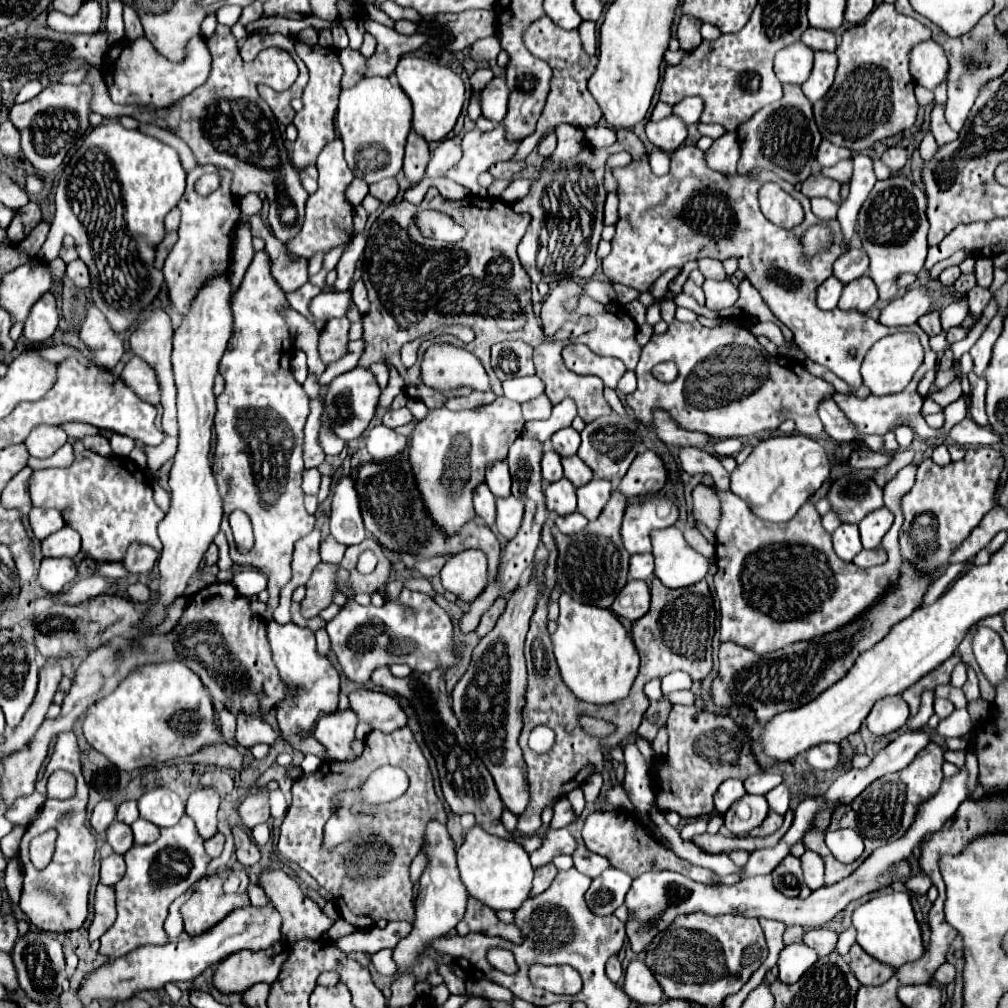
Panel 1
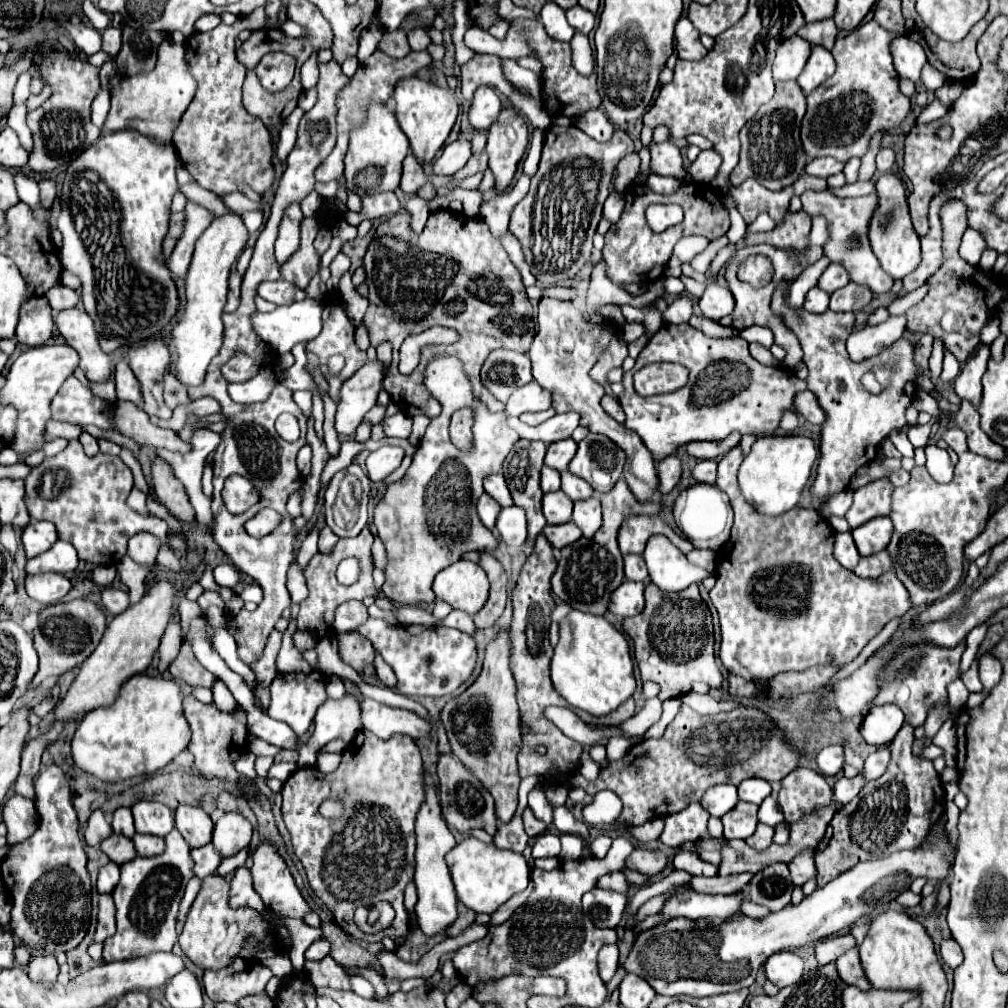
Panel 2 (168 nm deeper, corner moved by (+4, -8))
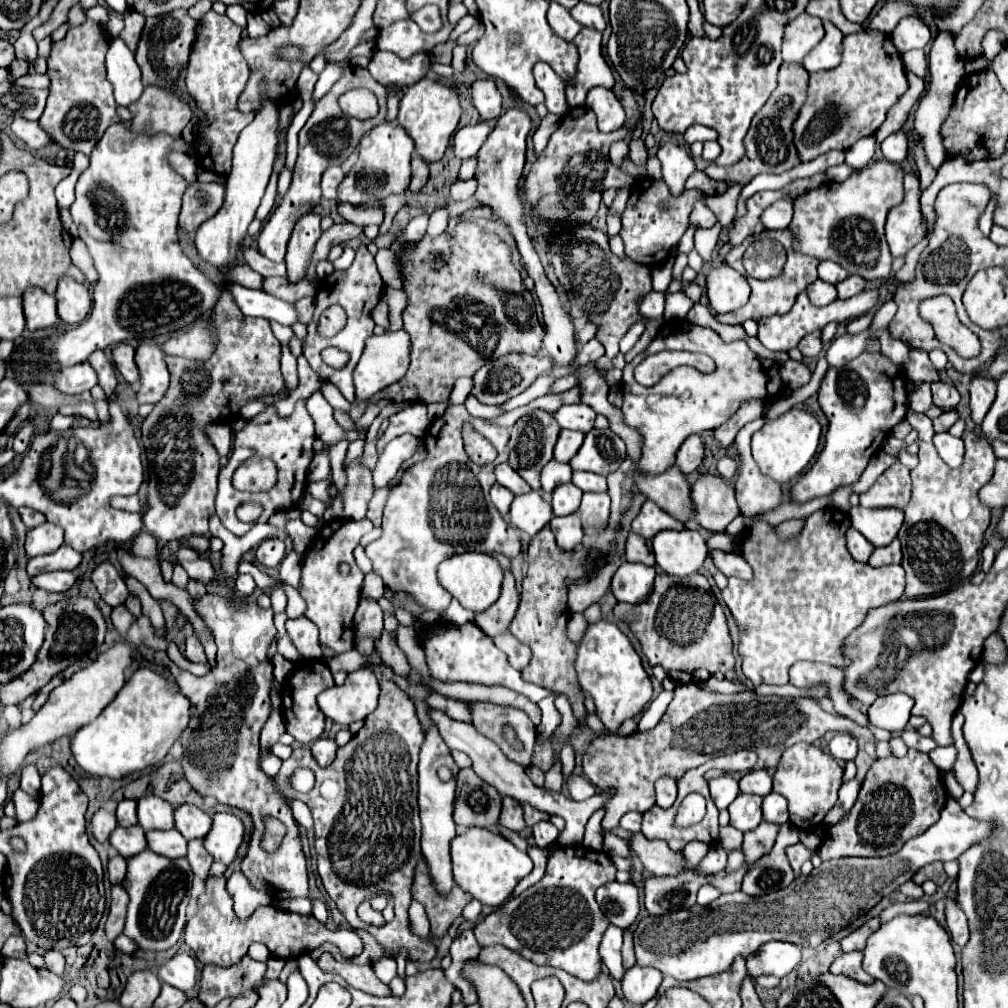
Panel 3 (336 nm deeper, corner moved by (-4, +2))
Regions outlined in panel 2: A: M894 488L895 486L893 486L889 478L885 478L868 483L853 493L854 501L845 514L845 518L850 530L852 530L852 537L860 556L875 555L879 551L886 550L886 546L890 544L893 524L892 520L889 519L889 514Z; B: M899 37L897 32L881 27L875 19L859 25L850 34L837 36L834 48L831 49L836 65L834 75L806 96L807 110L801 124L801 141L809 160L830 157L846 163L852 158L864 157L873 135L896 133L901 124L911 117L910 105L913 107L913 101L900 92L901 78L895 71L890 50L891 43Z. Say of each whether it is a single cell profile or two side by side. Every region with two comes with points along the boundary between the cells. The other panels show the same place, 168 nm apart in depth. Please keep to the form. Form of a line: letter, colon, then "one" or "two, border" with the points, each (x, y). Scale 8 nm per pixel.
A: two, border (888, 516), (875, 516), (852, 530)
B: one

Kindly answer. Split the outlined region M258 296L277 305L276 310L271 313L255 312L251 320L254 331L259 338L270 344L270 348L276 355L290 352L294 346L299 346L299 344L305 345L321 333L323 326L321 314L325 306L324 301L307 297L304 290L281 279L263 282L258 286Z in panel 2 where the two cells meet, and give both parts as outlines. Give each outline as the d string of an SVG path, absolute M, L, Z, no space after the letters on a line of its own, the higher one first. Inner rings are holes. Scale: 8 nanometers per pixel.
M281 279L263 282L258 286L258 296L277 306L288 306L297 301L307 299L307 294L304 290L289 283L289 281Z
M308 296L307 299L288 306L277 306L276 310L271 311L271 313L255 312L251 322L259 338L270 344L273 352L279 355L287 353L287 351L290 352L294 346L299 346L299 344L309 343L321 333L323 326L321 314L324 306L324 301L312 299Z

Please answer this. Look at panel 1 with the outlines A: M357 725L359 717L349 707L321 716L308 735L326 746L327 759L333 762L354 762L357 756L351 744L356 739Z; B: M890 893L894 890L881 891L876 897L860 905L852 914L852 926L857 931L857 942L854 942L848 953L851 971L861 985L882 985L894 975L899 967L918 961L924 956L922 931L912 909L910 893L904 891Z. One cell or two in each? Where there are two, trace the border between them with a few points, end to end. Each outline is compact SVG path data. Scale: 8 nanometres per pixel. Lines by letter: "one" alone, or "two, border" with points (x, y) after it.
A: one
B: two, border (857, 941), (869, 954), (881, 962), (887, 963), (894, 970)

